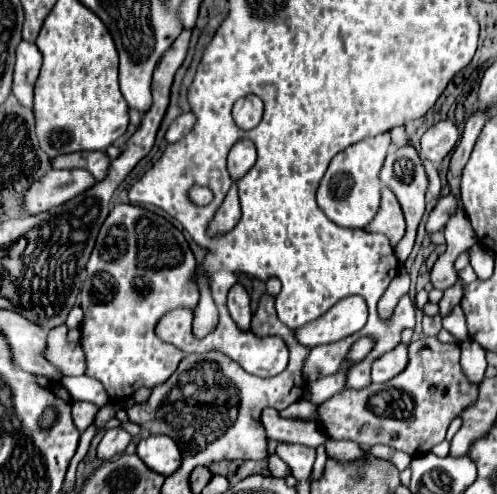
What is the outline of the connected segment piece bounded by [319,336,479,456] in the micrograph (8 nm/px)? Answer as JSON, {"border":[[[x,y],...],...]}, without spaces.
{"border":[[[421,338],[409,344],[409,364],[401,376],[385,384],[371,384],[361,392],[339,392],[325,400],[319,406],[319,426],[321,430],[331,436],[331,440],[353,440],[361,448],[371,448],[375,444],[387,444],[395,450],[403,450],[409,456],[427,454],[433,446],[445,440],[449,424],[469,406],[477,402],[479,384],[467,380],[459,364],[461,348],[457,342],[443,344],[437,338]]]}

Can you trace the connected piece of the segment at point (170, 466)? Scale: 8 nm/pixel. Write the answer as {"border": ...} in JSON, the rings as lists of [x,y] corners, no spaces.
{"border":[[[171,436],[143,438],[137,446],[137,456],[161,476],[171,476],[181,466],[181,450]]]}

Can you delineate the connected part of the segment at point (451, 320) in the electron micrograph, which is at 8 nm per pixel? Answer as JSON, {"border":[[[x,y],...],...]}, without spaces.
{"border":[[[455,308],[449,316],[443,318],[443,328],[453,336],[457,338],[459,342],[465,342],[469,338],[467,334],[467,324],[465,324],[465,316],[463,316],[463,310],[461,308]]]}

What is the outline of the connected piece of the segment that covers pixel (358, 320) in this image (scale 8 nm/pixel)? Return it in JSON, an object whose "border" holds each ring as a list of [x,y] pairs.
{"border":[[[349,296],[339,300],[339,304],[335,304],[329,312],[325,312],[311,324],[305,324],[293,332],[299,344],[313,348],[319,344],[337,342],[341,338],[359,332],[365,326],[365,320],[367,320],[365,300],[361,300],[361,296]]]}

